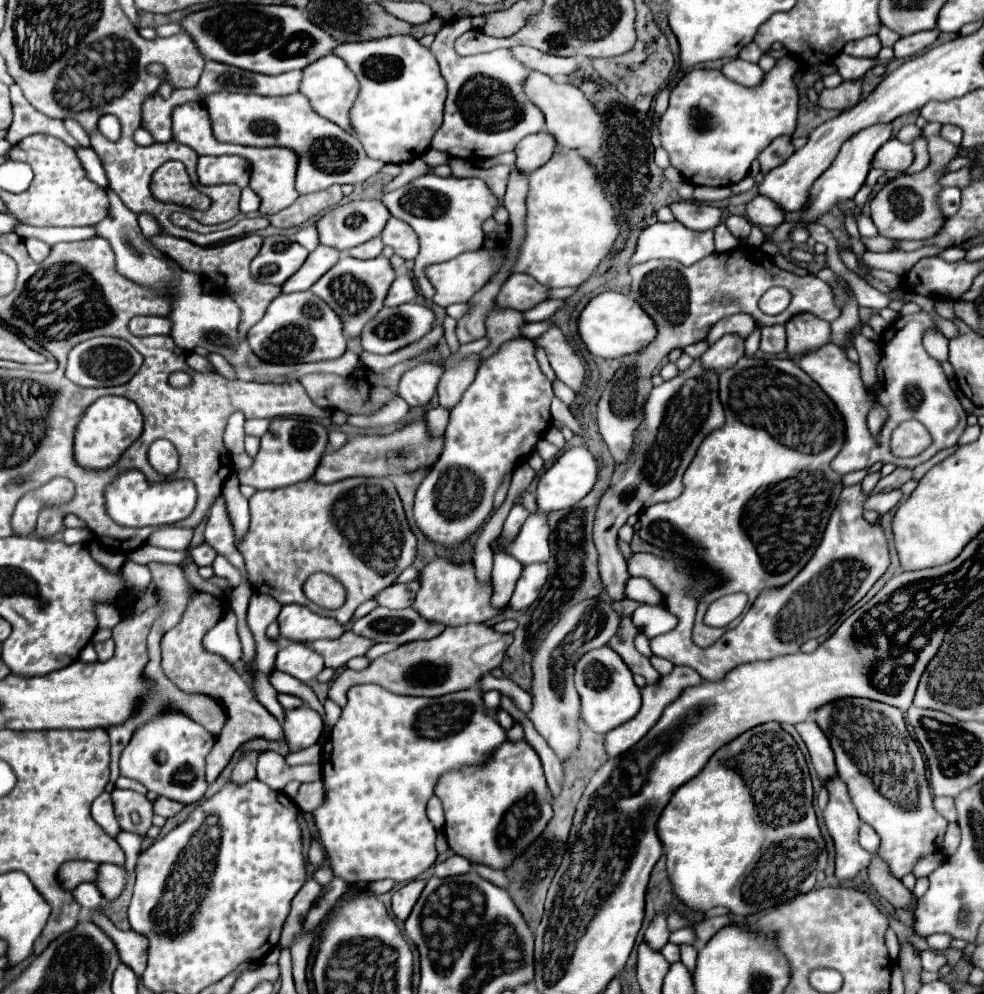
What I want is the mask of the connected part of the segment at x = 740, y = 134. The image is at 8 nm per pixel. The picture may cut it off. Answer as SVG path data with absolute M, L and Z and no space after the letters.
M782 57L776 61L772 71L768 71L760 85L744 87L736 81L726 79L716 69L694 69L682 77L670 95L670 107L660 119L660 141L670 157L670 165L680 171L680 175L692 185L730 187L742 181L752 161L782 135L792 135L798 119L798 91L794 85L794 75L798 71L796 57Z

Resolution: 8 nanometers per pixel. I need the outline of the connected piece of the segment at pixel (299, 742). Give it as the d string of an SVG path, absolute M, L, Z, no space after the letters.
M308 705L284 711L282 731L290 751L300 751L314 745L322 735L322 727L322 717Z

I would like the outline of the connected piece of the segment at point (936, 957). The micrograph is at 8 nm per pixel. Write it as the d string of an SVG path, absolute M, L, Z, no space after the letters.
M930 949L922 951L920 957L922 957L924 971L938 971L940 967L946 965L946 957L942 953L936 953L936 951L930 951Z

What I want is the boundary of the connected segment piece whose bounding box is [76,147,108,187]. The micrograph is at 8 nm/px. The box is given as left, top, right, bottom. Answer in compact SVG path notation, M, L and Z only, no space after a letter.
M90 147L77 149L76 153L80 162L84 165L84 169L86 169L87 177L96 181L100 187L108 187L108 179L104 175L104 169L102 169L98 155Z

